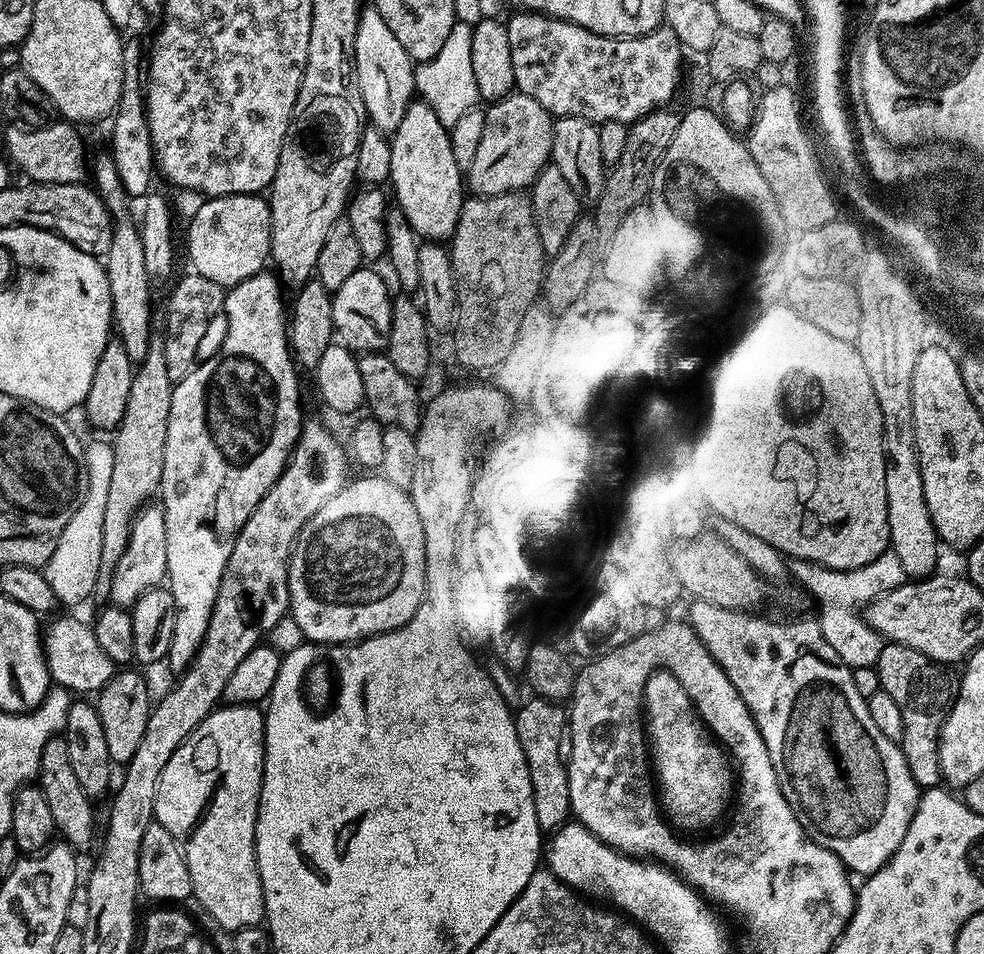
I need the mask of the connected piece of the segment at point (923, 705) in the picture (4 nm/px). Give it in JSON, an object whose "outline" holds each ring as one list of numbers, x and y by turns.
{"outline":[[891,642,885,643,874,667,880,679,881,689,886,694,890,694,890,698,898,702,898,710,902,710,904,727,902,747,906,762,910,766,910,774,921,789,937,787,942,780,940,731,958,691,954,676,948,673,951,671,945,665,926,658,926,654,918,654,918,650,910,650,910,646]]}

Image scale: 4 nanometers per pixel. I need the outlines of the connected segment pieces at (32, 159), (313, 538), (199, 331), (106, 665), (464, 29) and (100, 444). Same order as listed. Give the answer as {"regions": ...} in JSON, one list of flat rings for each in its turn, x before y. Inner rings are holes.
{"regions":[[[12,122,7,126,9,128,4,132,7,159,17,169,20,167,29,181,38,184,78,184,89,179,90,156,84,153,81,129,75,123,53,122,41,128,29,128]],[[364,474,361,480,349,479,330,502,324,503,314,518,310,518,302,526,302,530,296,539,296,545,292,548,292,557,288,559,288,606,290,618,298,622,305,641,317,640,327,646,339,646,351,644,357,640,364,640,367,636,378,636,381,632,389,632,395,628,401,628,407,620,418,610,424,593,424,571,426,570,426,550,422,538,422,522,418,519,418,510,414,510,414,502,411,495,405,489,394,486,394,482,385,480,379,474]],[[187,274,172,288,168,296,168,308,163,309,164,329,162,331,165,340,165,354,167,373,172,381,186,378,198,363,201,355,200,347,204,344,204,335,212,324,212,319,221,315,225,289,218,286,218,282,210,282,210,278,202,278,195,274]],[[71,614,57,615,52,625,43,629,44,657,48,663,48,674,53,685,67,689,73,694,98,694,118,671,118,665,110,662,94,638,91,623,83,624]],[[456,23,450,30,450,38,442,42,442,50,438,50,434,58,421,60,415,65,419,99,428,104,434,114,438,114,438,122,449,130,454,122,458,122,458,118,462,118,462,114,466,114,466,110,477,107,480,100,472,61,472,30,471,24]],[[89,439,84,449,84,461,88,467,88,489,84,500,78,506,74,518,66,522,66,530,62,530,58,546,54,546,54,554,42,569,57,601,67,606,87,601,95,588,95,579,98,578,103,510,106,509,106,494,109,493,111,470,114,465,112,444,107,439,106,441]]]}

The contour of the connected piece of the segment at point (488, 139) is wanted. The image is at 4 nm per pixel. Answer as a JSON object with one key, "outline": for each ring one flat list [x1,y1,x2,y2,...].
{"outline":[[513,91,510,96,503,96,501,100,487,105,484,117,486,127,482,130,482,139,478,151,474,153,474,162,466,170,466,188,474,196,497,196,507,192,520,192,531,189,538,174,549,167,552,159,552,121,551,112,547,112,534,98,530,98,520,91]]}

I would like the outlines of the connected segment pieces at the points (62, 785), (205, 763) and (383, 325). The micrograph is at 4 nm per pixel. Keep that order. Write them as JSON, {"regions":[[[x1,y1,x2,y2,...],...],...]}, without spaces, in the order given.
{"regions":[[[63,735,52,736,50,742,46,742,46,746,42,748,38,783,42,794,46,794,46,803,50,805,50,814,54,817,54,826,59,839,69,848,83,854,91,846,92,839,95,836,97,839,98,836,96,812,92,809,94,807,92,797,86,794,86,790,82,790,78,777,74,774]],[[229,704,217,707,195,730,185,738,182,746,174,750,170,762,166,762,166,770,162,770,162,778,158,782,156,795,155,823,166,826,170,834,179,842,184,852,184,861,190,870,192,895,196,896,206,910,214,916,218,927,228,933,237,932,239,928,254,926,264,920,264,891,260,881,260,871,256,865,256,819,260,809,260,787,264,781,264,712,259,707,250,704]],[[361,266,354,270,354,274,350,274,350,279,332,293,335,335,340,344,356,354,379,352,388,346,394,298,392,294,388,294,387,282,372,268,375,267]]]}

